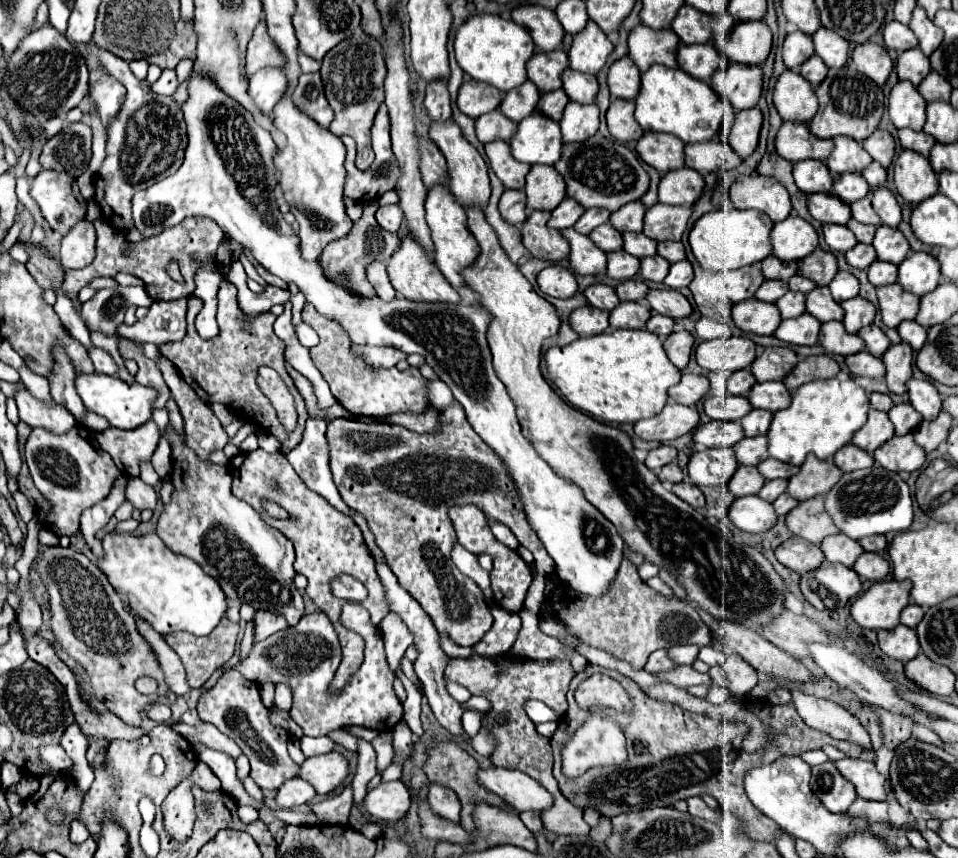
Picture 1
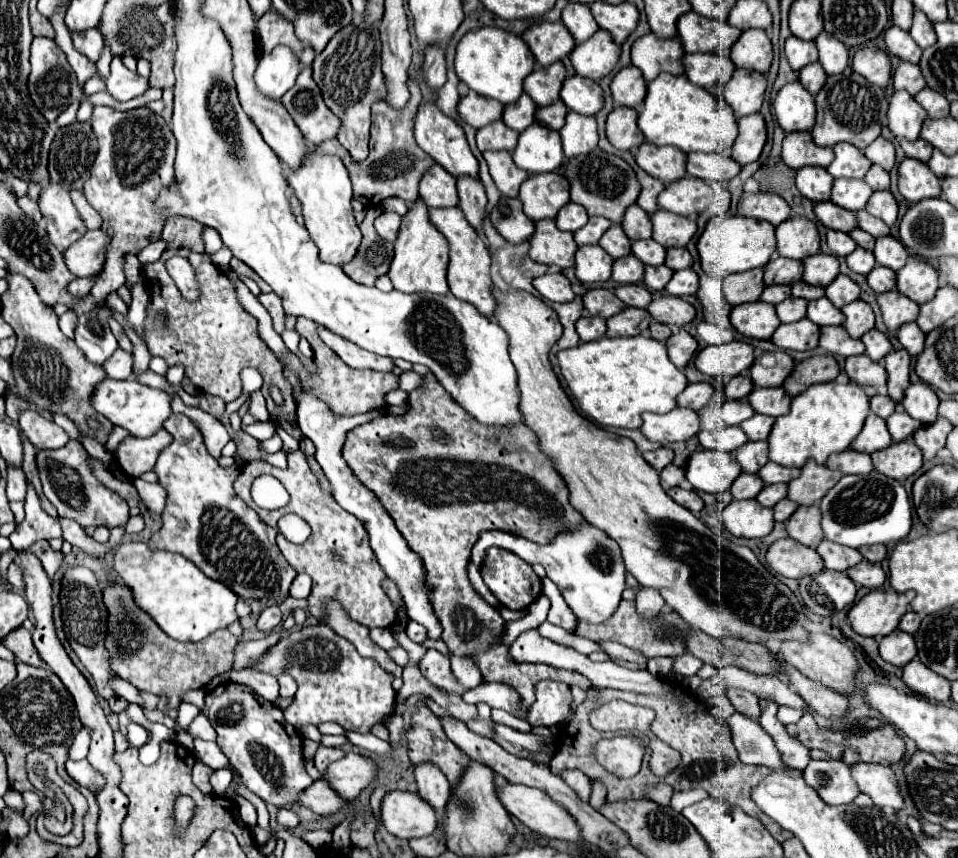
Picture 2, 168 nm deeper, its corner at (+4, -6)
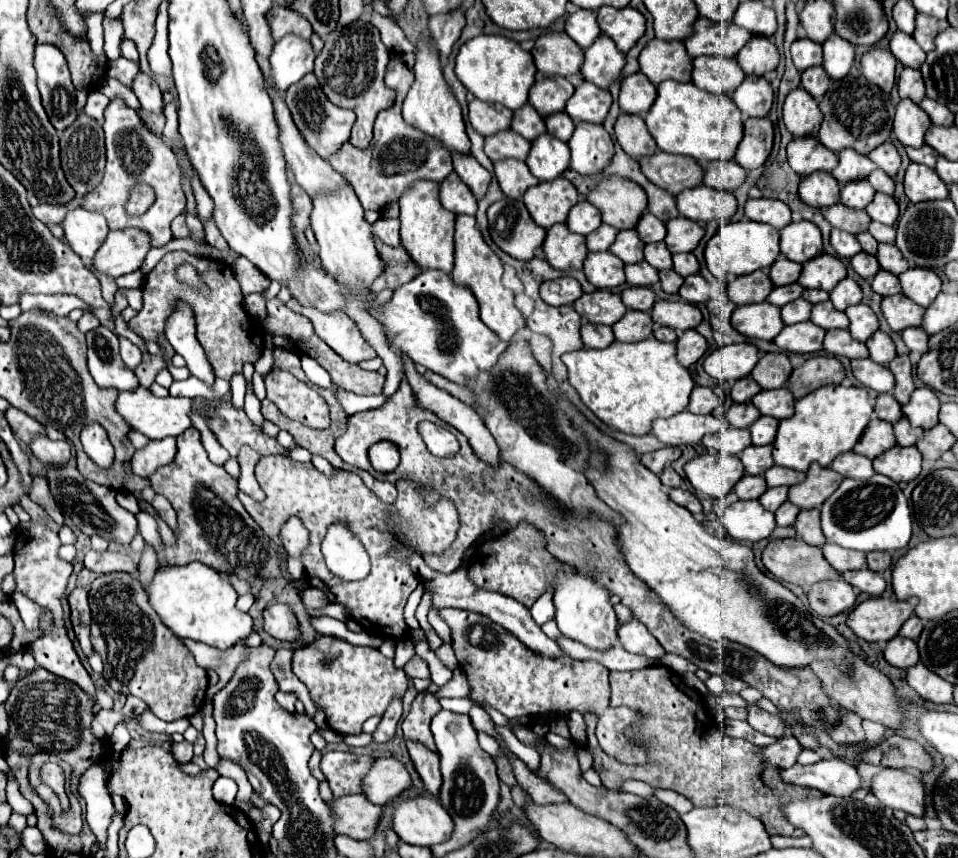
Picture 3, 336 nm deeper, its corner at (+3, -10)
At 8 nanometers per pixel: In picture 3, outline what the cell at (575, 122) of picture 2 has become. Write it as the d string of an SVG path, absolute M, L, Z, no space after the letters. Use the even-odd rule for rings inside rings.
M576 122L576 130L568 140L568 146L572 152L570 168L586 176L604 170L614 154L612 138L602 124Z

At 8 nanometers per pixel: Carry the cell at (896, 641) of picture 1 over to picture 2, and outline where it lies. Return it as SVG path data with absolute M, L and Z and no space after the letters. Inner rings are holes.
M893 630L891 634L881 638L879 652L881 652L881 658L887 660L889 664L903 668L907 662L911 662L915 658L917 648L915 648L915 640L911 634L901 632L901 630Z

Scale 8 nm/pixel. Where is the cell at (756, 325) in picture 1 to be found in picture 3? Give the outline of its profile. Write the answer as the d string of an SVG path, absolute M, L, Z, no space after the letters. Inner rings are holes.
M760 302L760 304L738 306L732 312L732 326L748 338L774 340L780 334L784 322L780 318L778 306Z

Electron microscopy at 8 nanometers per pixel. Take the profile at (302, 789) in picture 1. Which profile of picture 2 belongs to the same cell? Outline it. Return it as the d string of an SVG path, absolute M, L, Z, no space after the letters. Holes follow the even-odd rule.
M325 780L313 782L311 788L299 796L299 802L321 816L333 816L347 804L347 800L343 800Z

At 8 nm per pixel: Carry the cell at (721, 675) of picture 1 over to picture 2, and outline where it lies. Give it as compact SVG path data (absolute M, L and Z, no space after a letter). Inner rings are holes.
M727 690L727 698L735 706L737 712L743 712L743 716L751 716L751 720L757 720L761 716L759 710L759 698L755 702L755 696L745 690Z

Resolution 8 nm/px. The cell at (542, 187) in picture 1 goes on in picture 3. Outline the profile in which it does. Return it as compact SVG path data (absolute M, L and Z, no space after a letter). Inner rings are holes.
M556 178L550 182L540 182L524 194L524 204L532 216L532 220L550 228L556 222L566 222L568 210L578 202L578 190L566 178Z

